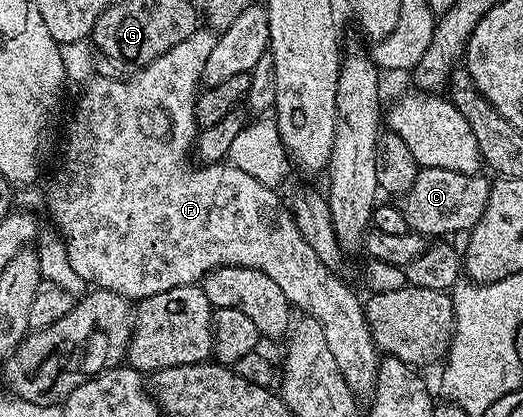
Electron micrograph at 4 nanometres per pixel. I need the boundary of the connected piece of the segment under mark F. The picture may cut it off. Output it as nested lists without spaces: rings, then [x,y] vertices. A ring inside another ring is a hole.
[[[209,27],[196,29],[193,35],[182,43],[177,43],[176,47],[171,47],[165,55],[161,55],[155,61],[150,61],[142,66],[131,78],[123,77],[100,77],[95,75],[82,86],[83,94],[79,97],[79,102],[75,105],[75,114],[71,117],[71,122],[67,125],[67,150],[63,153],[63,169],[59,169],[51,177],[51,182],[45,189],[45,209],[51,212],[54,226],[66,240],[69,261],[73,265],[74,271],[85,283],[100,289],[108,289],[117,295],[128,299],[142,299],[149,295],[161,295],[161,291],[169,291],[173,287],[182,285],[193,285],[202,282],[208,273],[214,269],[219,269],[222,265],[236,265],[237,267],[253,267],[257,271],[265,271],[281,291],[285,291],[285,299],[296,310],[310,315],[321,323],[321,331],[325,331],[325,339],[329,342],[329,351],[333,354],[333,359],[337,362],[337,367],[341,367],[341,373],[345,375],[345,383],[354,391],[356,398],[367,399],[374,394],[375,380],[381,354],[373,343],[373,335],[369,331],[367,322],[367,311],[364,302],[359,301],[359,297],[342,281],[339,277],[334,277],[332,270],[321,259],[317,259],[317,251],[305,243],[301,236],[301,231],[297,231],[295,216],[291,214],[290,208],[286,204],[279,202],[279,193],[276,190],[265,187],[265,183],[257,183],[253,175],[245,175],[236,165],[230,163],[220,163],[210,166],[209,171],[193,166],[187,162],[187,156],[192,156],[195,139],[197,136],[197,126],[195,123],[195,99],[201,92],[201,84],[205,64],[209,59],[210,52],[216,46],[218,36]]]

